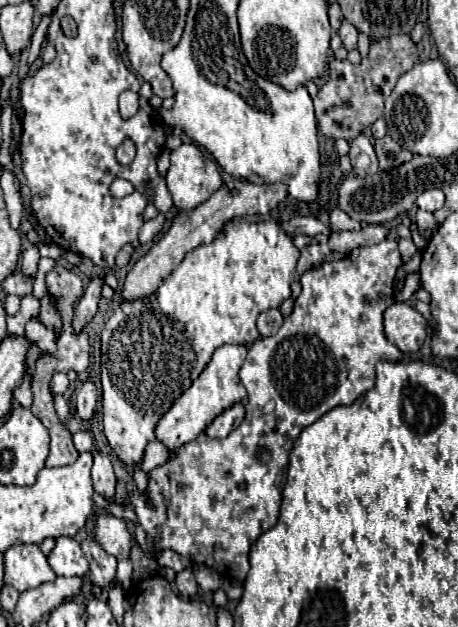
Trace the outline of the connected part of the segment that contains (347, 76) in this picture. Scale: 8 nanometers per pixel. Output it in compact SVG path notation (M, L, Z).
M396 35L372 43L368 57L364 57L360 65L330 59L330 79L314 99L320 131L332 139L352 141L354 137L358 137L366 127L382 117L384 99L392 93L398 77L412 69L418 61L420 53L410 35Z

